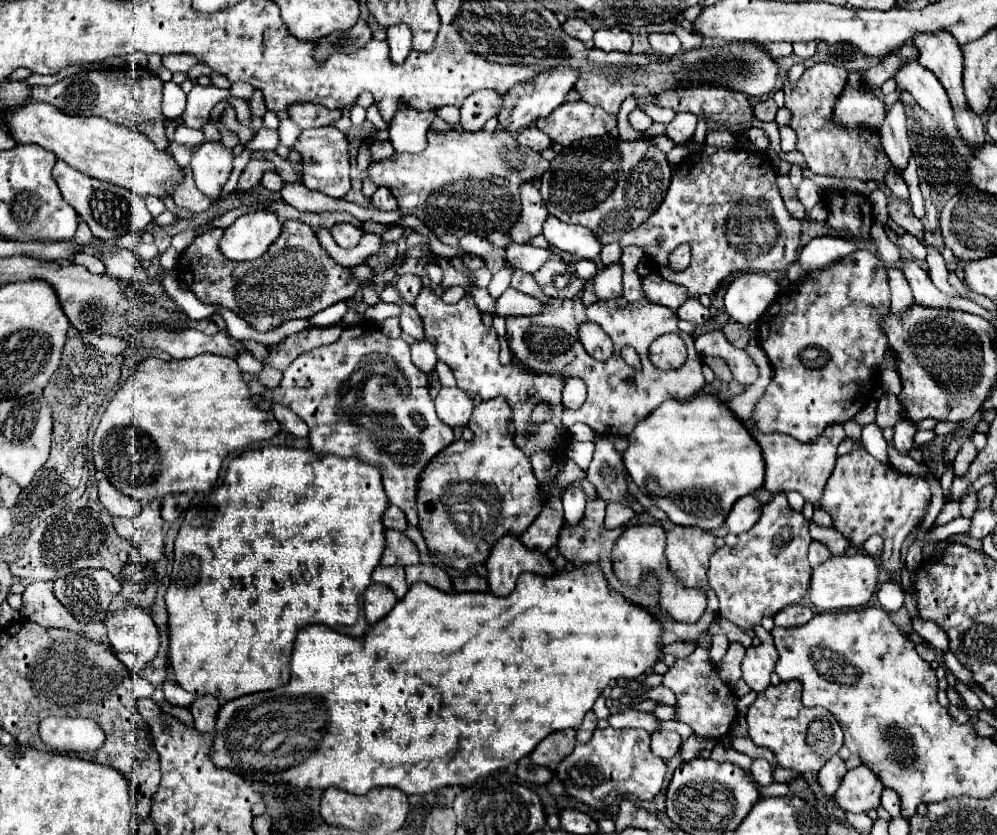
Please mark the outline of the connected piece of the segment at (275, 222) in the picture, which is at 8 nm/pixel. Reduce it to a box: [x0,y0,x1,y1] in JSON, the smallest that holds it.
[221,211,283,261]

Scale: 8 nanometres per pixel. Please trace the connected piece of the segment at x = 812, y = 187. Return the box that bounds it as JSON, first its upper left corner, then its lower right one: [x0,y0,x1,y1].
[797,177,821,211]

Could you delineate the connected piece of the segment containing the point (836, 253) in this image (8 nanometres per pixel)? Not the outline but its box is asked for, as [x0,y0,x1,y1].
[799,237,855,271]

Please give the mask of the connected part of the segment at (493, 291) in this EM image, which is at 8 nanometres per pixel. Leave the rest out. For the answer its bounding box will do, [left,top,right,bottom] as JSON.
[489,267,513,299]

